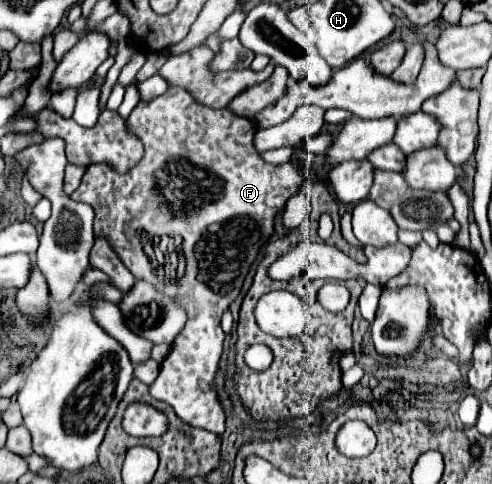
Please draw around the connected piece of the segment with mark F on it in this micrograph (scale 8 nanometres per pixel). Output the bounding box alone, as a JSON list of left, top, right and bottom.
[72,87,310,435]

